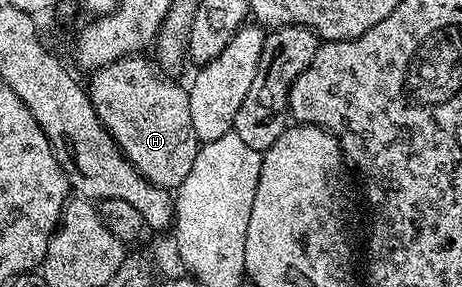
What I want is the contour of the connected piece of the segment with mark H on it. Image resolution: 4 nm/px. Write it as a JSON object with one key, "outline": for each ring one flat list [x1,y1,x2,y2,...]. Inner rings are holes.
{"outline":[[131,56,105,64,90,75,91,83,86,83,85,89,103,127,111,133,119,151,135,165,140,176,149,179,155,186,177,188,185,176,189,176,189,168,193,166,201,145,199,137,193,132,193,119,189,116,188,87,178,86,175,80,160,73,150,61,139,60]]}

